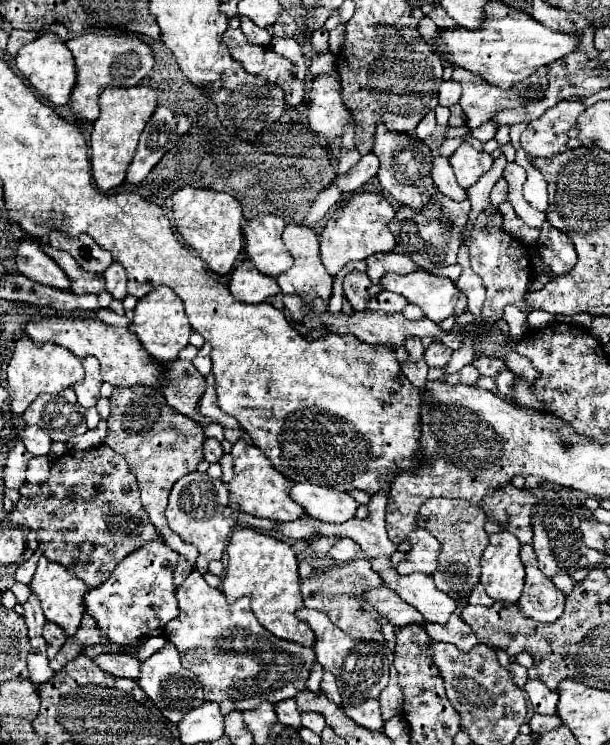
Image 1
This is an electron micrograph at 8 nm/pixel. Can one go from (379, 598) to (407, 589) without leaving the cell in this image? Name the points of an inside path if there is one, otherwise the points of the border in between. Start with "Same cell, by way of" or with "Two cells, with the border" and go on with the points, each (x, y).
Two cells, with the border (385, 586), (393, 589), (406, 603), (410, 603), (412, 607), (418, 609), (424, 616), (425, 622)

